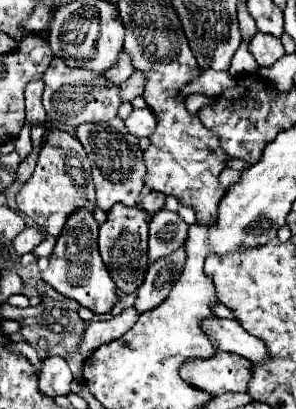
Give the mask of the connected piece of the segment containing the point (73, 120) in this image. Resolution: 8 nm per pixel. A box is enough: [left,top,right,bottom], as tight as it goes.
[43,58,121,130]

